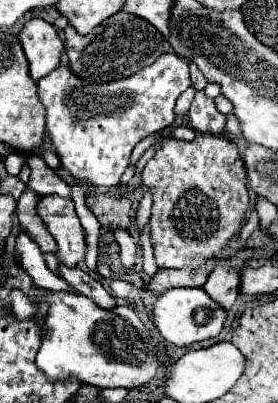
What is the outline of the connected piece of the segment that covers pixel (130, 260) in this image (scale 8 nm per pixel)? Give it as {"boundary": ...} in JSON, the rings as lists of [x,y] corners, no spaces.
{"boundary":[[[114,227],[112,235],[120,243],[120,257],[122,257],[122,267],[124,269],[134,269],[136,267],[136,243],[132,241],[132,235],[126,229]]]}

